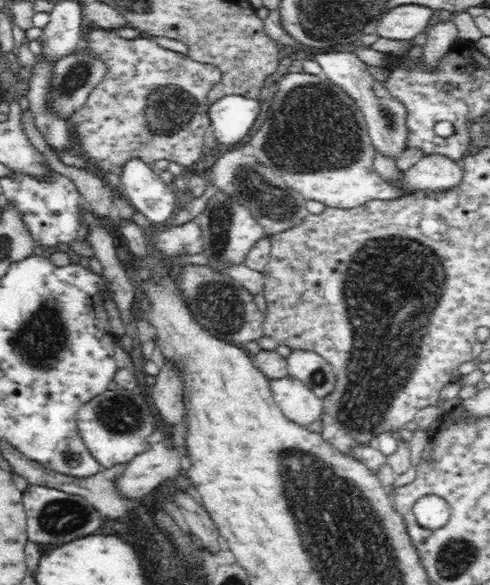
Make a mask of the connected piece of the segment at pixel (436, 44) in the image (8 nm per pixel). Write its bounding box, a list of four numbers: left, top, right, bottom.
[423,21,458,68]

